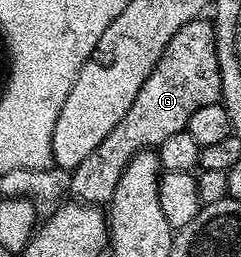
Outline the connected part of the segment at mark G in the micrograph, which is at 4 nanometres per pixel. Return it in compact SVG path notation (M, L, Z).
M199 17L188 21L188 25L180 25L176 29L176 37L168 41L168 49L156 61L156 69L148 73L148 81L140 85L140 93L136 93L136 101L124 117L120 117L120 125L76 165L71 175L69 194L77 202L95 205L109 204L116 193L116 181L120 181L120 173L132 161L138 151L156 149L172 133L186 130L188 117L196 113L204 105L219 102L222 97L220 81L220 61L216 49L214 25L209 18Z

